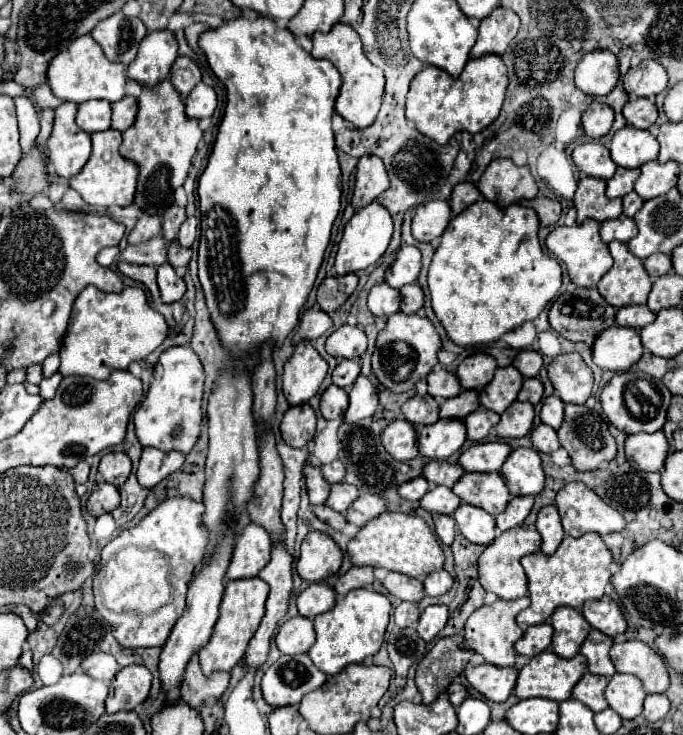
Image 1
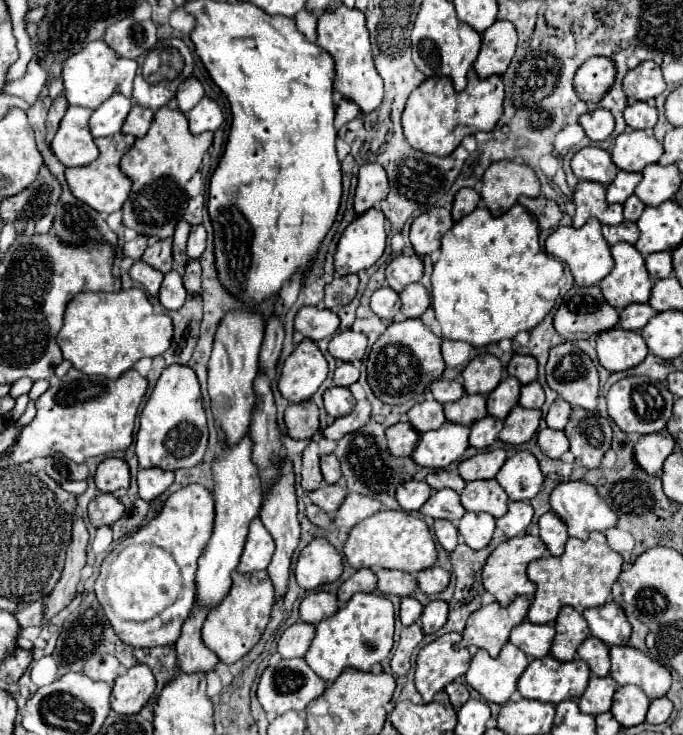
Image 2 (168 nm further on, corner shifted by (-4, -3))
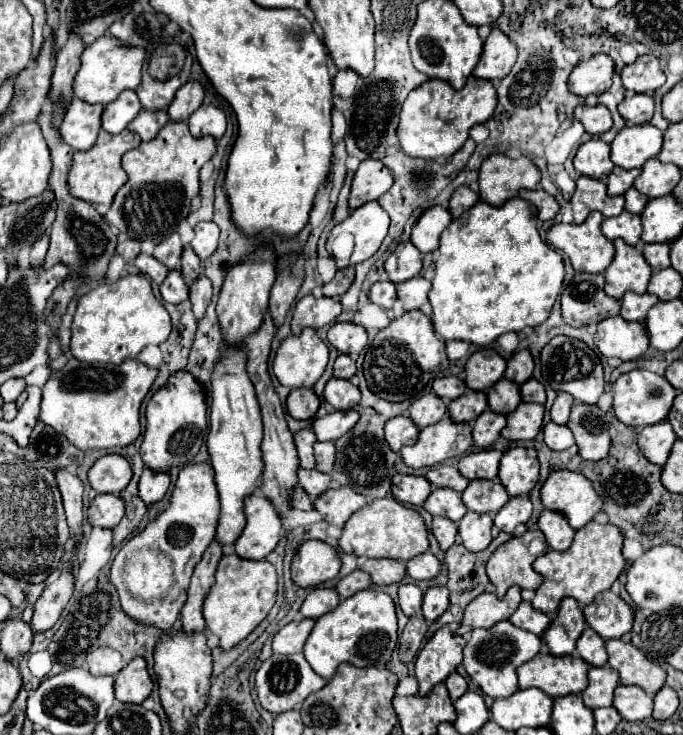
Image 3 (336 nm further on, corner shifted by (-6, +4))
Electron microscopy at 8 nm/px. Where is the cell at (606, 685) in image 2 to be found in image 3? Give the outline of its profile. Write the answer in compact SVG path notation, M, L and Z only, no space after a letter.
M590 666L588 688L582 692L584 704L592 710L602 708L602 706L610 706L616 686L618 686L618 672L614 672L614 668Z

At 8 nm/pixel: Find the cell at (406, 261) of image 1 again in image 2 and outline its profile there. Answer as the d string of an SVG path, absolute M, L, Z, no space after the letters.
M398 255L386 267L386 281L394 291L402 291L406 285L420 281L424 275L424 263L418 255Z

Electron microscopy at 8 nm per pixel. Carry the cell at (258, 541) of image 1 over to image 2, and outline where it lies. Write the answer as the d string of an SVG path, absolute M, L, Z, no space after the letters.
M256 517L250 523L250 533L244 545L244 553L240 557L238 573L254 573L268 567L270 559L274 555L274 539L262 525L262 521Z

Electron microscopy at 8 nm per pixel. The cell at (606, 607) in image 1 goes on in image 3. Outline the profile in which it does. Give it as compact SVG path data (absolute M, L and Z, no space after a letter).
M608 590L584 606L584 618L604 640L610 640L632 630L634 610L618 594Z

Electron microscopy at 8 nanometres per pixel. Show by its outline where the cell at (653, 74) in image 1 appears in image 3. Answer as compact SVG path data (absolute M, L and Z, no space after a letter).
M644 54L634 64L624 66L620 76L626 90L634 90L642 94L652 94L656 88L660 88L666 82L660 62L654 54Z

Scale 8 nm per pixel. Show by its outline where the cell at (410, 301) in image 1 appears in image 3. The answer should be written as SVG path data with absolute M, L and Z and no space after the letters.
M422 276L410 278L402 284L396 286L398 288L398 300L402 302L404 310L418 310L422 304L428 302L428 290L430 290L430 282Z

